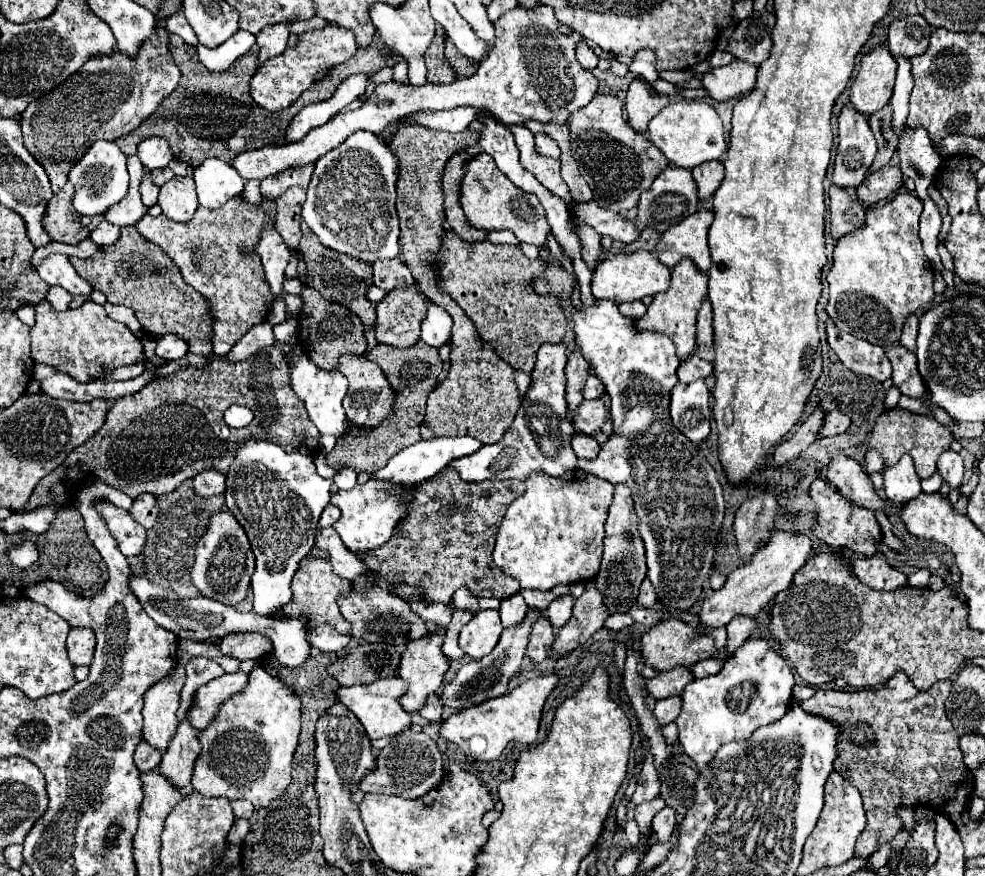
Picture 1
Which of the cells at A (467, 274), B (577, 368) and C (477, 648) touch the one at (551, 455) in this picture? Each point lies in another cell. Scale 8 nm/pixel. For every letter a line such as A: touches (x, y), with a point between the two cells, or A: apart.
A: touches (539, 348)
B: touches (564, 388)
C: apart

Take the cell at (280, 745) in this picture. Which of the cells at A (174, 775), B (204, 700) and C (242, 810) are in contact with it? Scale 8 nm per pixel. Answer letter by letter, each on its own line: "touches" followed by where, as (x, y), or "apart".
A: touches (195, 759)
B: touches (224, 702)
C: touches (247, 800)

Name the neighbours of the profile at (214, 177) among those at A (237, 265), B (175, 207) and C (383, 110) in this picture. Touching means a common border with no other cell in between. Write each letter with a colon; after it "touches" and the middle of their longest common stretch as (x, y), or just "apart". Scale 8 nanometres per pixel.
A: touches (222, 204)
B: touches (196, 190)
C: touches (237, 171)

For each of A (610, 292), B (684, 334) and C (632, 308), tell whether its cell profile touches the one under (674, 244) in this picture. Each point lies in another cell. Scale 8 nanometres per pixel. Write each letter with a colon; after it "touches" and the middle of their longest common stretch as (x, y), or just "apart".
A: touches (661, 261)
B: touches (692, 263)
C: apart

